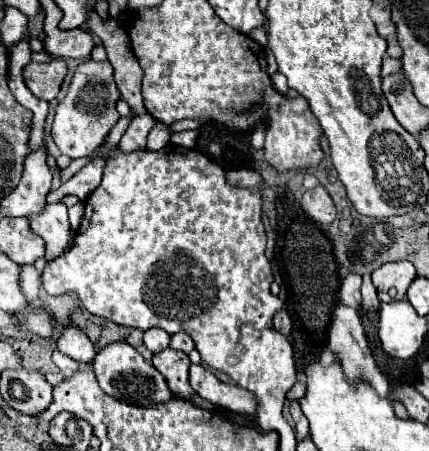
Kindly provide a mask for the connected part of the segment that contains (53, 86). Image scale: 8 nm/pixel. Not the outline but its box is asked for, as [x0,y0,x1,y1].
[24,60,68,102]

